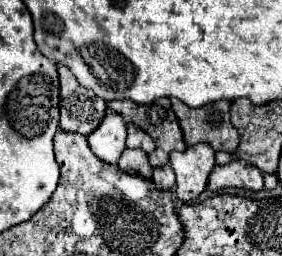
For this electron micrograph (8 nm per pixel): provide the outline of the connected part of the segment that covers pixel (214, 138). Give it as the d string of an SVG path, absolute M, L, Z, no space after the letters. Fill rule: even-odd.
M173 98L171 104L179 118L187 146L193 146L197 142L207 142L215 150L235 152L241 136L229 120L231 102L219 100L201 108L189 108L181 100Z

